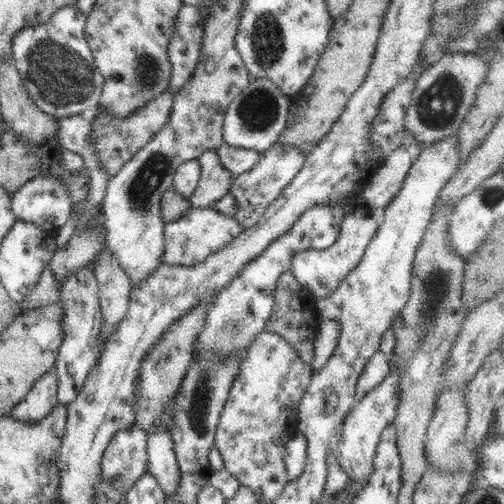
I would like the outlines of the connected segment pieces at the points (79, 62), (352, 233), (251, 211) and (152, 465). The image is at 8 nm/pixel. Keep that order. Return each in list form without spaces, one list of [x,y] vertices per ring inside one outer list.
[[[76,5],[62,7],[48,23],[26,26],[11,40],[12,60],[20,73],[23,85],[34,104],[54,119],[64,119],[91,109],[96,110],[100,104],[104,77],[95,66],[90,46],[85,38],[86,18],[87,16]]]
[[[362,210],[359,214],[358,211],[347,212],[342,219],[341,226],[339,228],[339,235],[336,242],[327,249],[301,249],[293,253],[291,258],[292,268],[290,273],[295,277],[300,286],[306,288],[306,290],[317,300],[326,298],[331,292],[334,292],[340,281],[352,271],[356,270],[356,266],[360,263],[360,259],[365,255],[366,247],[372,240],[372,237],[376,234],[379,227],[373,217],[373,210]]]
[[[276,142],[262,152],[259,161],[248,172],[234,176],[229,193],[238,203],[238,210],[233,217],[246,229],[256,224],[264,211],[280,196],[280,193],[292,182],[305,163],[305,152],[295,146]]]
[[[162,427],[149,431],[147,461],[147,473],[156,479],[166,497],[174,496],[180,486],[180,468],[171,434]]]

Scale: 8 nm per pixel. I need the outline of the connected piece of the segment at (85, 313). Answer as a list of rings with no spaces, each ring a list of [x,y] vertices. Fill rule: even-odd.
[[[89,266],[68,275],[61,284],[59,296],[63,304],[63,339],[52,368],[56,373],[59,402],[68,404],[80,392],[89,372],[99,360],[99,334],[103,327],[103,316],[99,301],[99,288],[95,275]]]

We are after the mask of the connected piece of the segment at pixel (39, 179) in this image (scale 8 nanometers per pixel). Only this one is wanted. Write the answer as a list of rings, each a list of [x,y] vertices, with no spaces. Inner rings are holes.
[[[40,173],[10,194],[11,211],[20,221],[55,232],[73,212],[67,184],[56,175]]]

